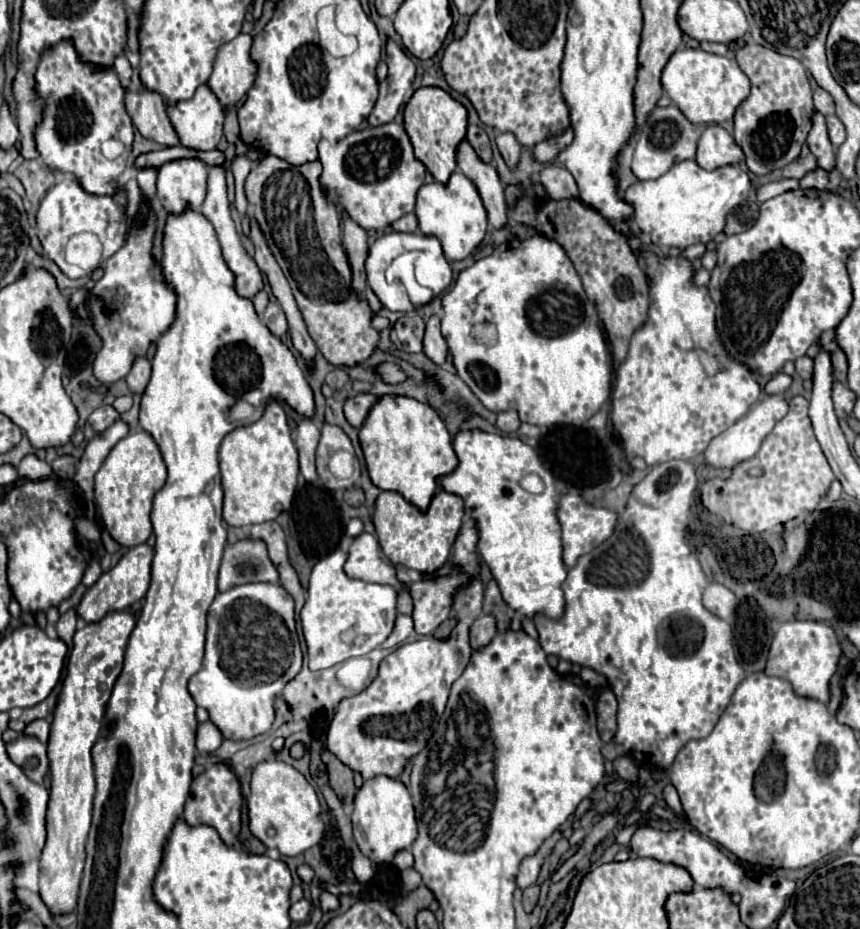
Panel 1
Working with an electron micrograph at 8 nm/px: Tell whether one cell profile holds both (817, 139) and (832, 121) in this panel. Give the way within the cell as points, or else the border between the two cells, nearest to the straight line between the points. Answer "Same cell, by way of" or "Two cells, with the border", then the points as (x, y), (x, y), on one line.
Two cells, with the border (826, 116), (826, 126), (828, 129), (829, 139), (831, 140), (831, 143), (833, 144), (833, 147), (836, 150)

